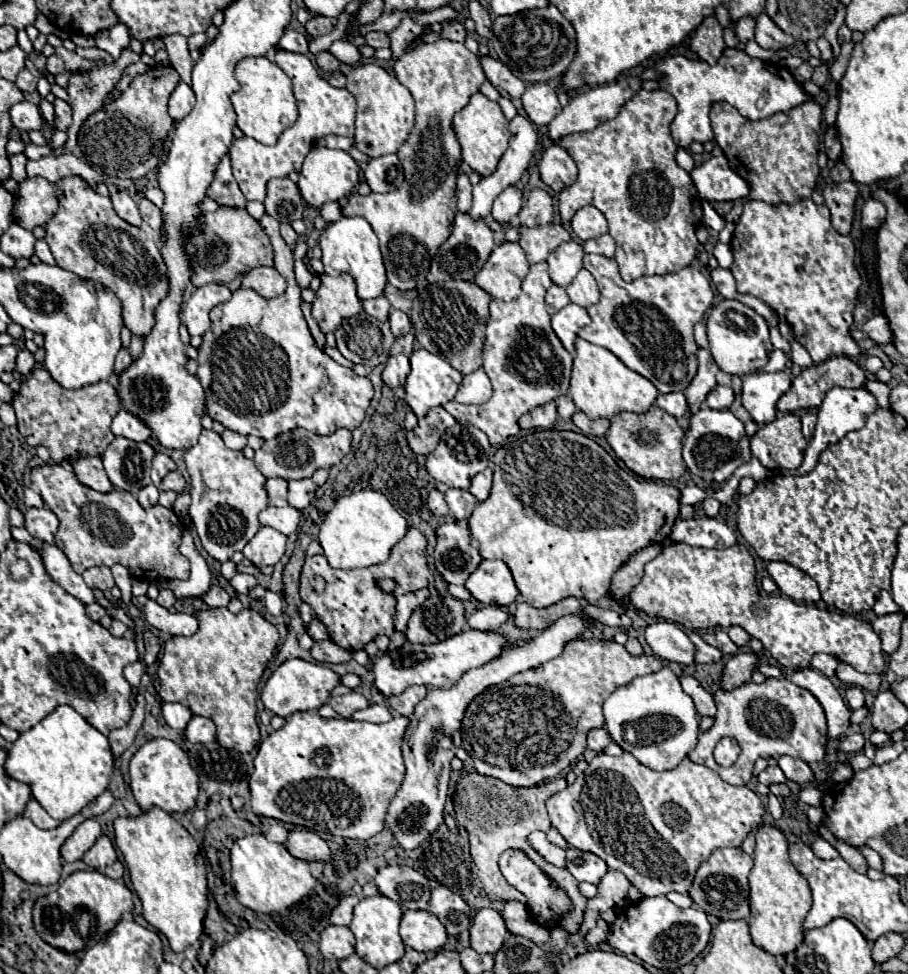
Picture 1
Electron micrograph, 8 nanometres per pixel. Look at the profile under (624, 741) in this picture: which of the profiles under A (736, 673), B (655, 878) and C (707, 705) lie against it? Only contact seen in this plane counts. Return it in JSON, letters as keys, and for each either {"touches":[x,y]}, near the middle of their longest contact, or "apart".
{"A":"apart","B":{"touches":[653,768]},"C":{"touches":[689,695]}}

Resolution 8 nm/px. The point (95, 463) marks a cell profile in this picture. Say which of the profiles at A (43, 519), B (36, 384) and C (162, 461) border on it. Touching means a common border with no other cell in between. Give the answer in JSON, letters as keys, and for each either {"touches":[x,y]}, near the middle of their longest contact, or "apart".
{"A":"apart","B":{"touches":[90,456]},"C":"apart"}

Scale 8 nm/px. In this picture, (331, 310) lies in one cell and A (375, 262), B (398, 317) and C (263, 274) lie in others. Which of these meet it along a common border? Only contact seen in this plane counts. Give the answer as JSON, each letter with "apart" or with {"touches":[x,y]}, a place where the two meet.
{"A":{"touches":[353,280]},"B":"apart","C":"apart"}

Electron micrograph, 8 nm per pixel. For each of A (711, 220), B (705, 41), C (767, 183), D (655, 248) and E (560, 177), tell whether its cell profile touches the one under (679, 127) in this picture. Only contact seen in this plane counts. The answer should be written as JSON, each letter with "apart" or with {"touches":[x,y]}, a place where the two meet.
{"A":"apart","B":{"touches":[711,64]},"C":{"touches":[746,116]},"D":{"touches":[673,117]},"E":"apart"}

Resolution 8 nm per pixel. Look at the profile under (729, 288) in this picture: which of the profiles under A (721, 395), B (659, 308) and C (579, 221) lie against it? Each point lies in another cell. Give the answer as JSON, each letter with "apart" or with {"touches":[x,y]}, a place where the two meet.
{"A":"apart","B":{"touches":[710,280]},"C":"apart"}

